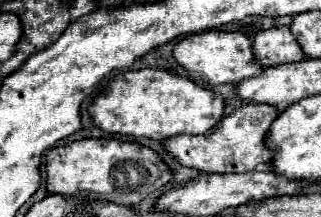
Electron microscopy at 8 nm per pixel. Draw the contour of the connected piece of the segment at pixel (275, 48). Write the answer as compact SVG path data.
M275 26L269 30L261 30L253 40L253 54L263 66L299 62L305 58L289 26Z

